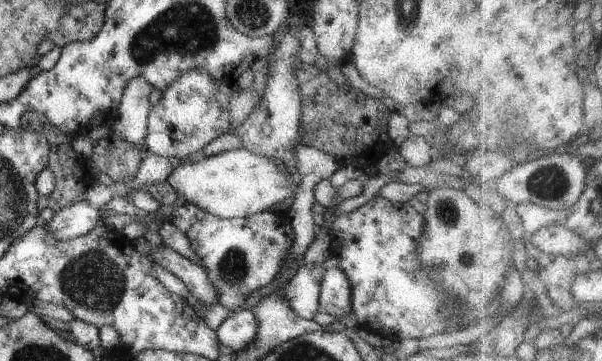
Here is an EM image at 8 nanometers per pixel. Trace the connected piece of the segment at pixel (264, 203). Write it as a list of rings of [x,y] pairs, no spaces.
[[[239,148],[184,160],[166,180],[179,197],[203,211],[220,218],[240,218],[270,210],[277,203],[294,197],[300,179],[280,162]]]

